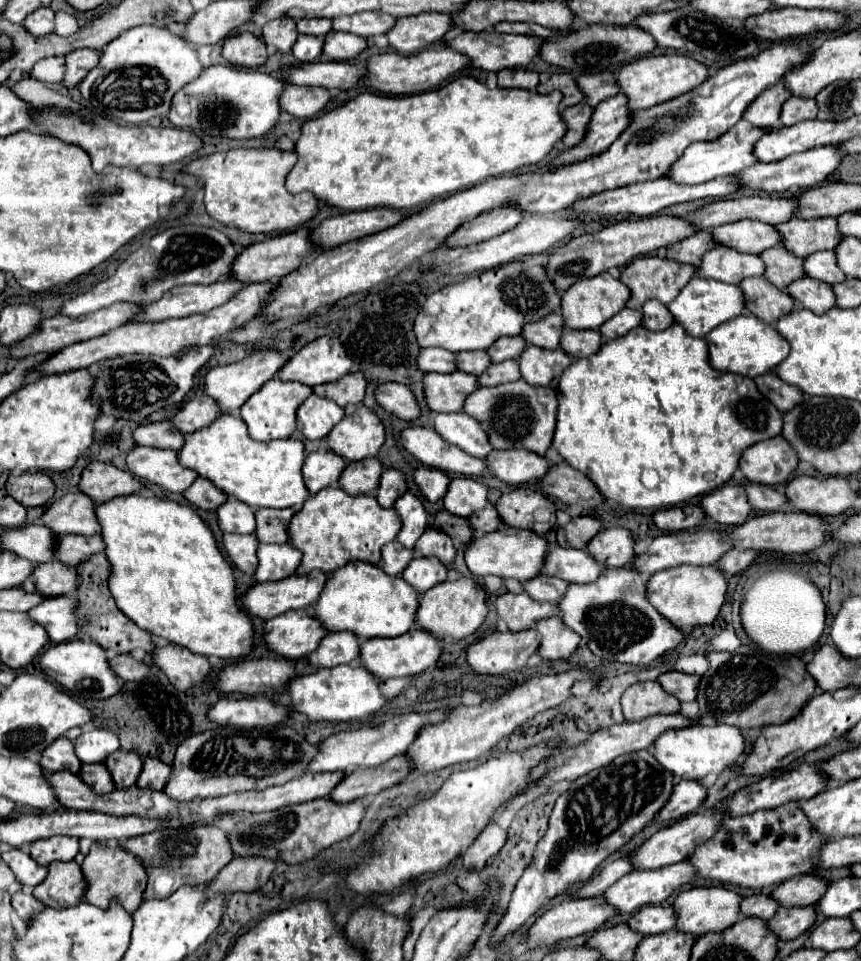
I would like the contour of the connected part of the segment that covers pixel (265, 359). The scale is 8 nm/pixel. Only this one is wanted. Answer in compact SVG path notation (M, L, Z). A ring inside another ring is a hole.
M259 350L259 352L253 352L251 356L243 358L241 362L235 362L235 364L229 364L229 366L217 366L217 368L211 368L205 376L205 394L209 398L215 400L215 404L219 406L221 412L225 414L231 414L235 410L239 410L243 406L243 402L253 394L257 392L267 380L271 380L277 370L287 362L287 358L275 350Z

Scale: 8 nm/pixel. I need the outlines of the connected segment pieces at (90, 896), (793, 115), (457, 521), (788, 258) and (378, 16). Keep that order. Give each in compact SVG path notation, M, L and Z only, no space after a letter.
M93 842L81 868L83 868L83 876L87 880L85 900L89 904L95 904L99 908L107 908L111 898L119 898L123 908L127 908L127 912L131 912L131 914L141 906L143 894L147 888L147 870L143 866L143 860L139 856L127 852L121 844L107 846L107 844Z
M791 96L785 104L783 104L783 112L781 112L781 124L783 126L793 126L801 120L811 120L817 118L819 114L819 106L815 98L803 98L803 96Z
M447 510L435 512L433 514L433 520L435 520L433 522L433 528L435 530L445 532L449 538L459 540L461 544L467 544L467 540L471 540L471 536L473 536L467 520L465 518L459 518L459 516L455 516L455 514L447 512Z
M773 246L759 254L759 258L765 262L765 274L763 278L769 280L779 290L787 290L787 286L793 280L799 280L803 274L803 258L791 256L791 252L783 250L781 246Z
M363 12L363 14L333 18L333 30L341 28L339 32L351 32L363 38L385 34L393 24L395 24L395 18L383 12Z

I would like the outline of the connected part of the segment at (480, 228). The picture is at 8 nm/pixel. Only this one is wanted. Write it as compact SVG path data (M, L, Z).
M499 208L495 212L483 212L475 220L457 228L451 236L447 236L447 248L465 248L471 244L479 244L493 236L499 236L513 228L523 218L523 212L515 212L515 208Z

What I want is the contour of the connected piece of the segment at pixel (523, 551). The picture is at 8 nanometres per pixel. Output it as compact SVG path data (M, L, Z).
M499 528L495 532L473 536L473 540L465 548L465 564L475 576L499 576L499 578L515 578L525 582L541 572L543 556L547 554L547 540L537 536L531 530L515 530L515 528Z

